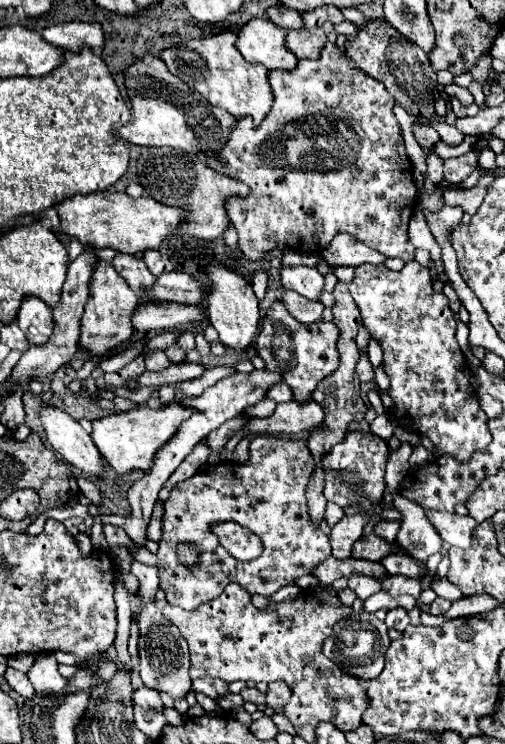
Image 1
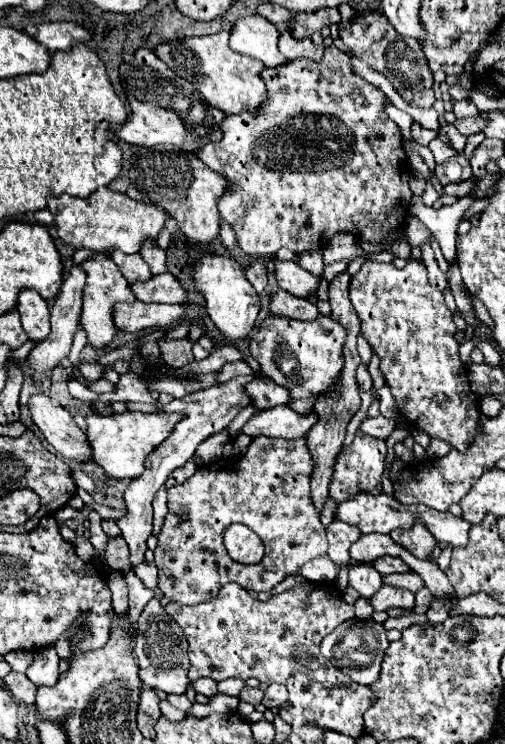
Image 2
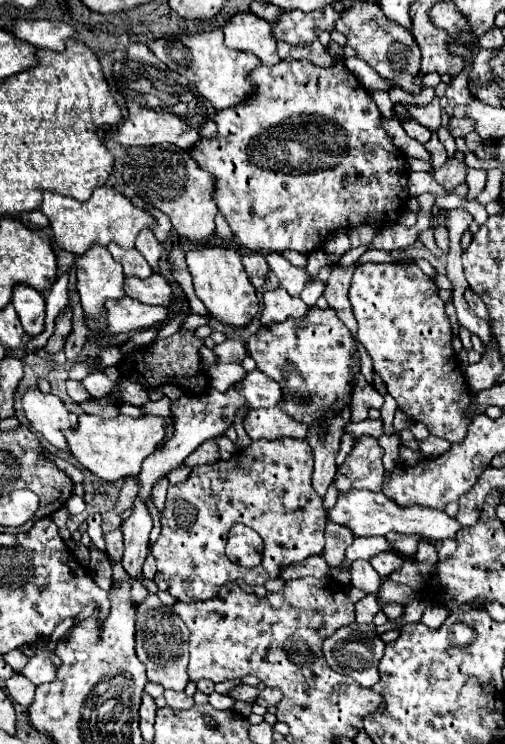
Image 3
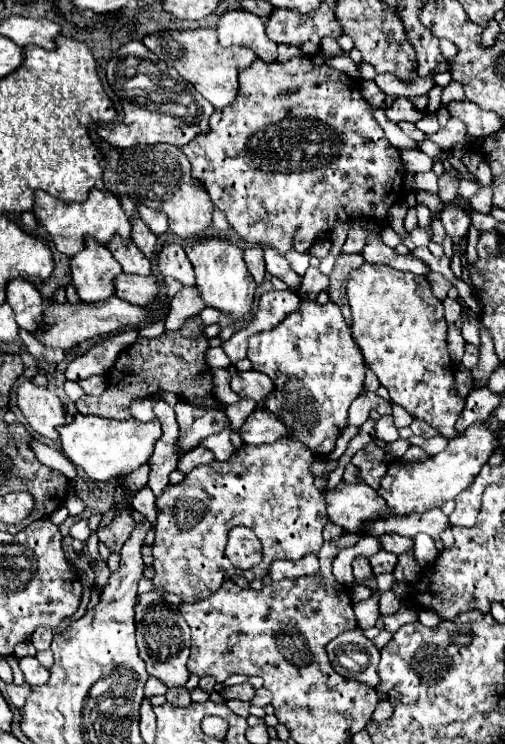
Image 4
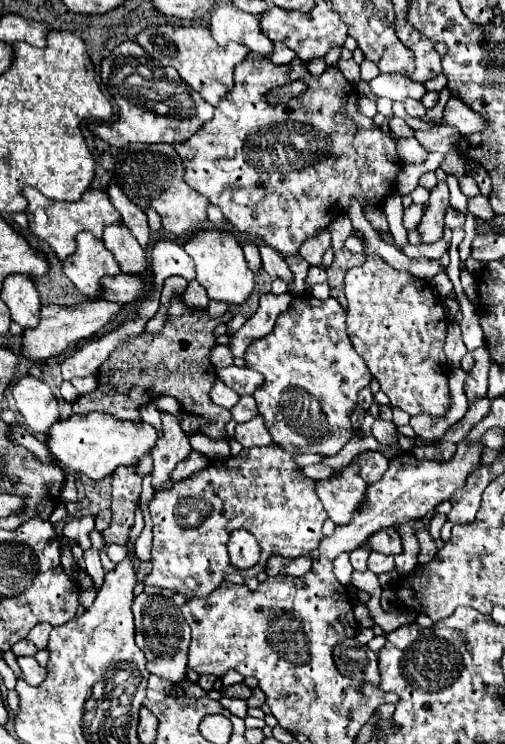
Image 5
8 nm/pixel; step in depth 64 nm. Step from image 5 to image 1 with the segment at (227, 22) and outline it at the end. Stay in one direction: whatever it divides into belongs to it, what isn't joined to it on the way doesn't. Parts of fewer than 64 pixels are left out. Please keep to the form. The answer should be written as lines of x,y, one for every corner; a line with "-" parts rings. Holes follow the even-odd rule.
254,18
240,28
236,48
252,64
264,64
268,70
290,70
296,68
298,58
284,48
284,36
286,32
268,18

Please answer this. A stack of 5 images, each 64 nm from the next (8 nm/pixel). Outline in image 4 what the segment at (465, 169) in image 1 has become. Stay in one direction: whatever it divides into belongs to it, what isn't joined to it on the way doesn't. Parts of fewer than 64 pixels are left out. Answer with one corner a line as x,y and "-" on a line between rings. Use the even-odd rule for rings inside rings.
444,172
440,178
438,178
438,184
440,184
440,190
438,190
438,196
442,202
452,202
456,198
456,192
458,192
458,184
460,184
460,178
456,176
450,176
448,172

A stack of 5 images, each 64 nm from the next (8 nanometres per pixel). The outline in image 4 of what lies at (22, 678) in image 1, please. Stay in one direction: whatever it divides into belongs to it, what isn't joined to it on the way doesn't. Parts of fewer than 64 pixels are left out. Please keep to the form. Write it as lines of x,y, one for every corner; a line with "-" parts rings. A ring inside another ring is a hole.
12,682
12,684
6,686
8,700
10,700
10,704
16,706
16,708
22,708
24,700
28,700
28,692
32,692
32,686
28,686
26,682
22,682
22,684
14,684
14,682

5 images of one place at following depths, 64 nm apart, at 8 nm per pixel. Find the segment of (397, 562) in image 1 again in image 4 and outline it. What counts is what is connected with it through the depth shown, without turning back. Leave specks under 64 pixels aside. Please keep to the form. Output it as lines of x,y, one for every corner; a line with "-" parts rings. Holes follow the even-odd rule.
380,550
378,554
374,554
374,556
370,558
370,566
372,566
374,574
382,574
382,572
392,572
392,570
396,568
396,560
398,560
398,556
396,556
396,554

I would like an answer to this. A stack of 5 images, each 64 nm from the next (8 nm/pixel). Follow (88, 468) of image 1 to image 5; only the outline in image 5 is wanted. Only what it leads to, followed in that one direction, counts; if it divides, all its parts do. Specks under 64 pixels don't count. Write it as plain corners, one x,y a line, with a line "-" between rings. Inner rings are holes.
24,376
16,382
12,394
20,414
32,430
48,434
48,428
56,424
56,420
60,420
58,398
52,394
46,382
32,376

